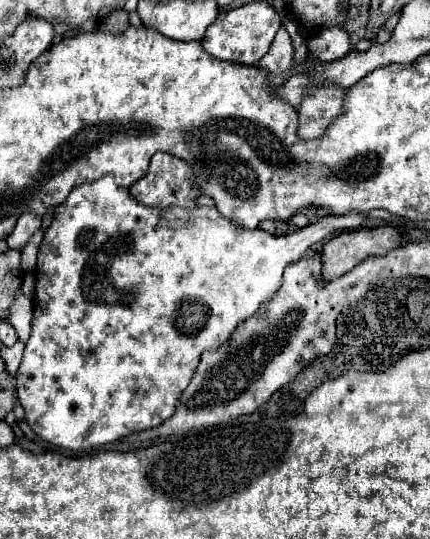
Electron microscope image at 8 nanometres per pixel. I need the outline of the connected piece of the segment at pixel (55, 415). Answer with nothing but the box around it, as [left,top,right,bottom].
[18,174,364,452]

